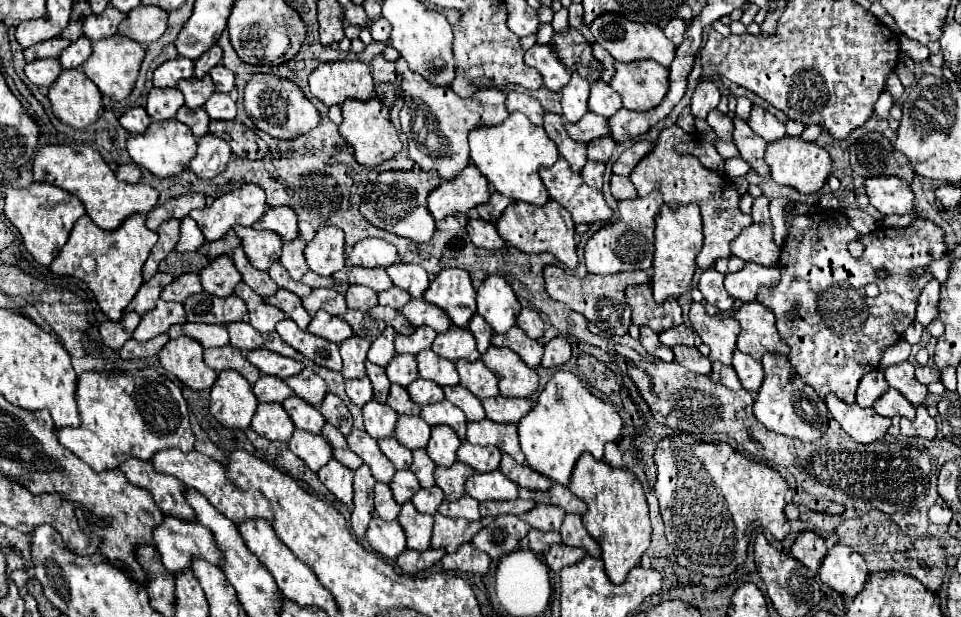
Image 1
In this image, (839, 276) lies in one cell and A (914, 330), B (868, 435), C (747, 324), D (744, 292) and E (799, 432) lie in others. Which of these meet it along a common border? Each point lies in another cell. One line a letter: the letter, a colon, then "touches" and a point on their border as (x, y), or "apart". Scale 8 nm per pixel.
A: touches (906, 327)
B: touches (838, 398)
C: touches (775, 323)
D: touches (770, 286)
E: touches (802, 379)

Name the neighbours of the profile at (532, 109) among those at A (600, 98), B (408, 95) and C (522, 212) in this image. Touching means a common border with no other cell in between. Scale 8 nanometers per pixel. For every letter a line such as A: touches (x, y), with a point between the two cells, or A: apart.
A: apart
B: touches (506, 105)
C: apart

